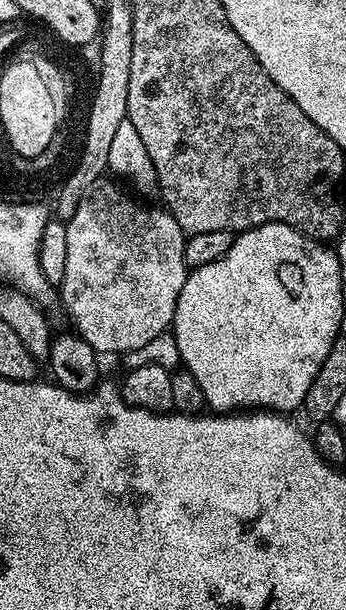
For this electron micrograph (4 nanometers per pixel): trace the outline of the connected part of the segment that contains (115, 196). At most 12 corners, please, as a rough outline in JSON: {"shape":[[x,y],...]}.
{"shape":[[117,180],[66,222],[62,305],[98,355],[174,324],[187,234]]}

